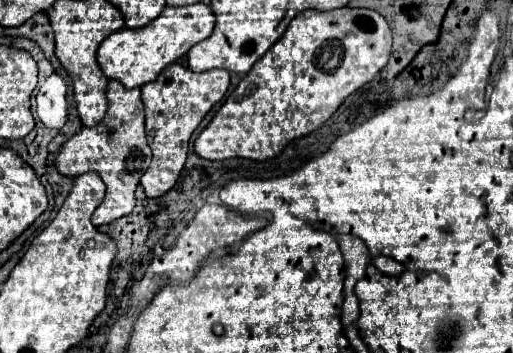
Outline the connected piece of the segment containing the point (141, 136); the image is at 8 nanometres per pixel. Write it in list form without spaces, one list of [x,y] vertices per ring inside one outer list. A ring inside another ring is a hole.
[[[110,81],[106,89],[106,99],[108,99],[108,111],[104,119],[98,125],[82,127],[80,133],[72,135],[66,143],[62,143],[54,159],[54,165],[62,175],[78,177],[86,171],[96,171],[104,179],[106,197],[92,215],[92,223],[96,227],[112,223],[114,219],[132,213],[136,205],[134,191],[140,183],[140,177],[150,167],[152,159],[152,151],[146,143],[144,105],[140,99],[140,89],[126,89],[120,81]]]

